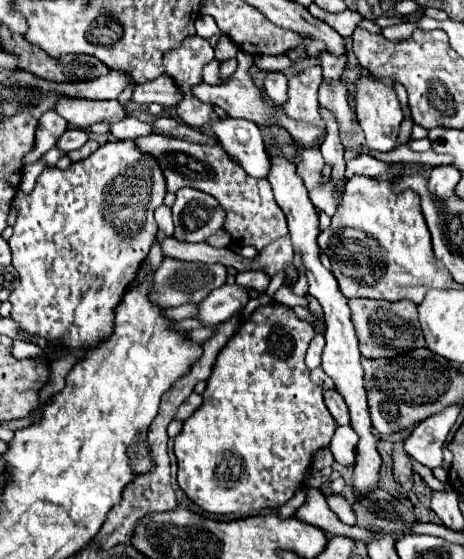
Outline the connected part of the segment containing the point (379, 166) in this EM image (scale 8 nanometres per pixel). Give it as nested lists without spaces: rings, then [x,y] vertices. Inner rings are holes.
[[[358,155],[356,159],[348,161],[346,163],[346,171],[344,171],[344,177],[346,179],[352,179],[354,175],[364,175],[364,177],[376,177],[384,171],[388,171],[390,165],[384,163],[384,161],[378,161],[370,155]]]

